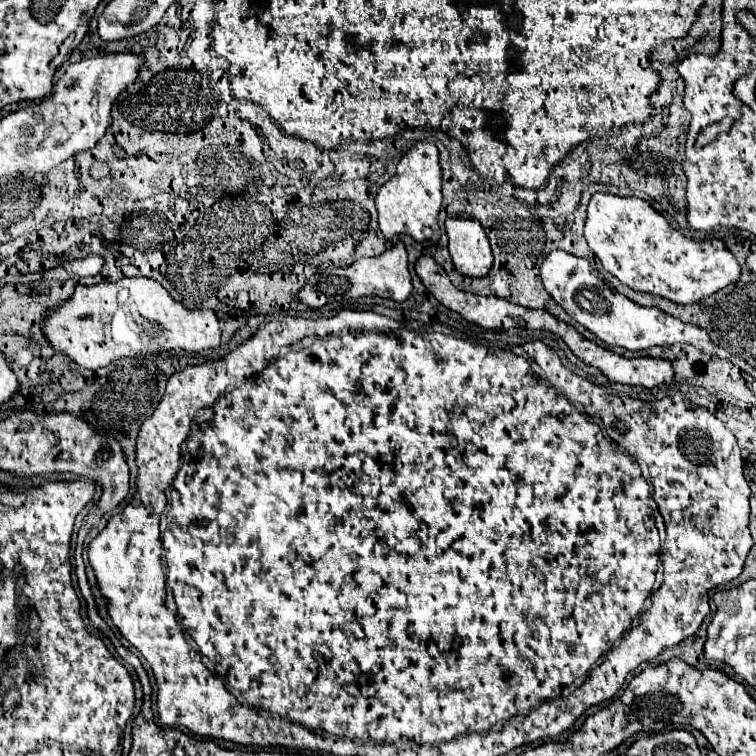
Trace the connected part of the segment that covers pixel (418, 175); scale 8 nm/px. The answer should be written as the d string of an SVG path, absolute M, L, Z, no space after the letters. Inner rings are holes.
M416 143L398 163L396 175L386 181L376 195L378 225L386 239L410 235L416 241L438 241L438 213L442 209L442 167L438 149L432 143Z

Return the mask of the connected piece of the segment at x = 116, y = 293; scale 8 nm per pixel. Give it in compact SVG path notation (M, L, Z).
M150 277L120 279L116 283L98 283L90 287L78 285L70 303L52 311L46 319L46 337L56 351L62 351L74 359L80 367L102 369L122 357L142 357L162 351L182 349L182 351L202 351L220 345L220 321L212 309L186 309L182 303L174 301L170 293Z

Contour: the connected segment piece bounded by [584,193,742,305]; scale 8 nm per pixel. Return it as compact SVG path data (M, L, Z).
M594 193L588 203L584 239L600 265L624 285L640 293L652 293L672 303L702 301L726 285L738 281L742 267L722 239L694 241L676 231L648 201Z

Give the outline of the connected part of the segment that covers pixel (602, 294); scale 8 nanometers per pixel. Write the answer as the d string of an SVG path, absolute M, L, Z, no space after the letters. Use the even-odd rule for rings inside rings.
M552 251L542 263L540 277L544 289L552 295L552 299L580 325L598 335L606 345L618 345L628 351L644 351L654 345L672 345L678 341L700 345L704 349L712 347L712 341L696 335L698 327L682 323L680 319L656 307L642 307L624 297L622 293L610 289L586 259L574 257L566 251Z

